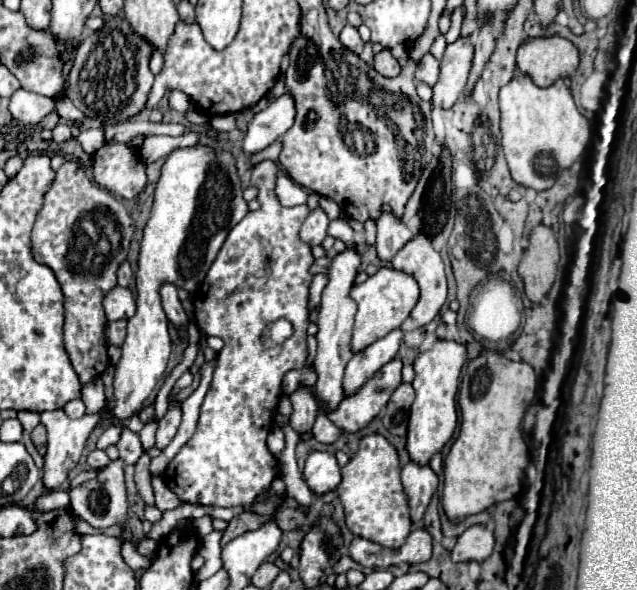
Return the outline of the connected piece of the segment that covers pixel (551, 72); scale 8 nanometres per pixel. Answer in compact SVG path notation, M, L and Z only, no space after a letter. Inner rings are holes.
M552 36L552 38L536 38L536 40L526 40L520 50L518 50L518 58L516 58L518 70L526 76L532 78L532 82L540 88L548 88L552 86L556 80L560 78L572 78L576 74L578 68L578 50L576 46L560 36Z

